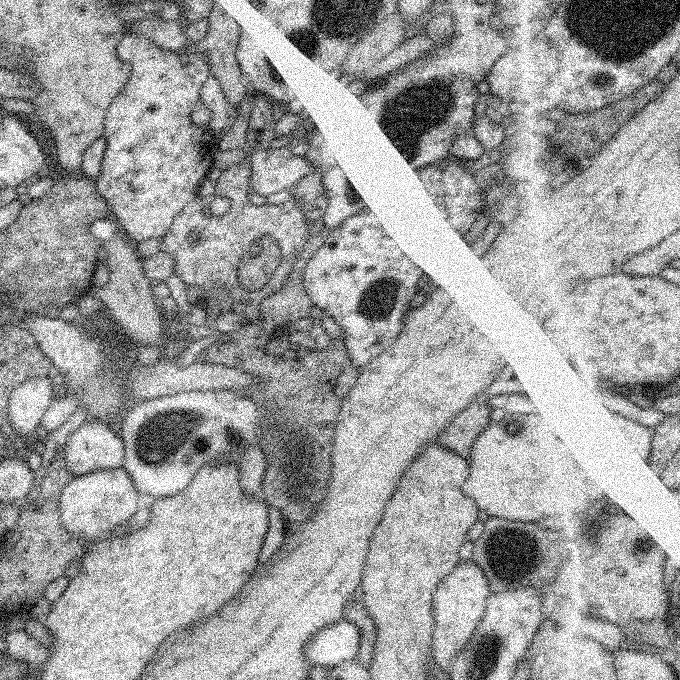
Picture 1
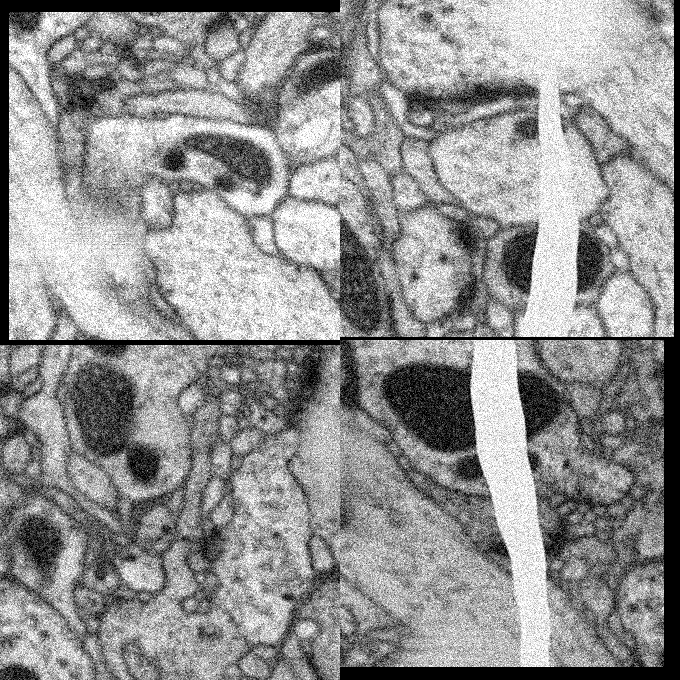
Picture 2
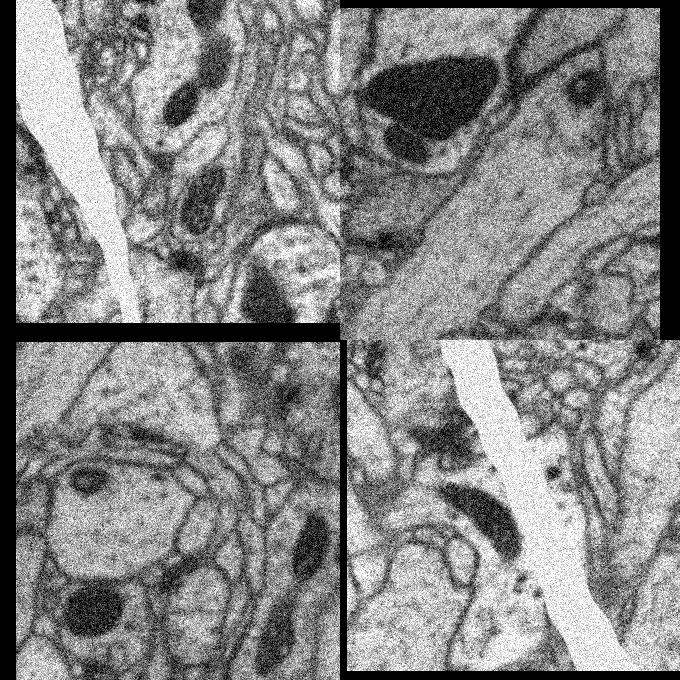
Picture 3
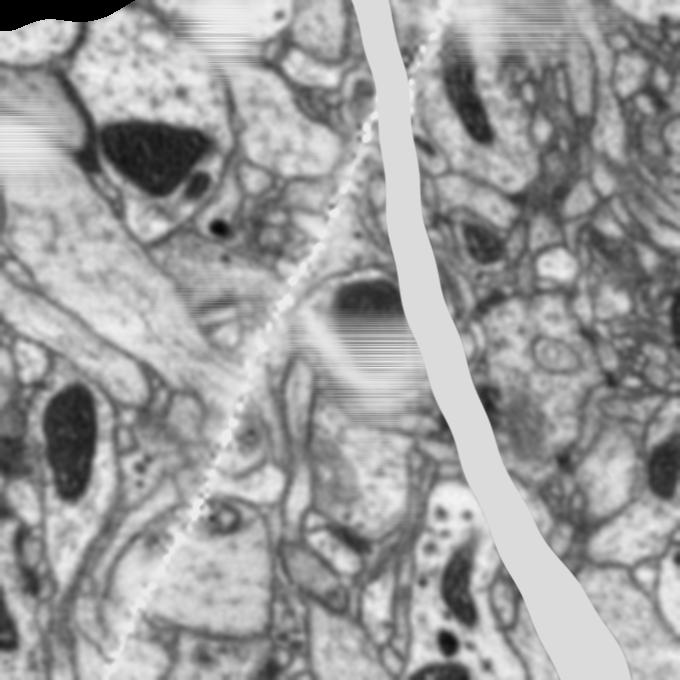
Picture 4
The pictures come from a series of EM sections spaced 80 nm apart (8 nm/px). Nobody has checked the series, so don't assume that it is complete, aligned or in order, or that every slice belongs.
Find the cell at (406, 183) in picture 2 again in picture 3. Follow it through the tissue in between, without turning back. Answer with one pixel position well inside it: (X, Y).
(229, 557)

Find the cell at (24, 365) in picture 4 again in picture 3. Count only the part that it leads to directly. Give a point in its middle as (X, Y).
(567, 302)

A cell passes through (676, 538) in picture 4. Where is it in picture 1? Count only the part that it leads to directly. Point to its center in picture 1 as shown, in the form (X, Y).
(94, 447)

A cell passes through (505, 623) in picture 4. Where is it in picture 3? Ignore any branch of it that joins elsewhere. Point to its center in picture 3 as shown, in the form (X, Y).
(461, 558)

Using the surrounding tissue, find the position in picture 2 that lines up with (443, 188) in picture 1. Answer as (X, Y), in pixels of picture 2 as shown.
(657, 590)

